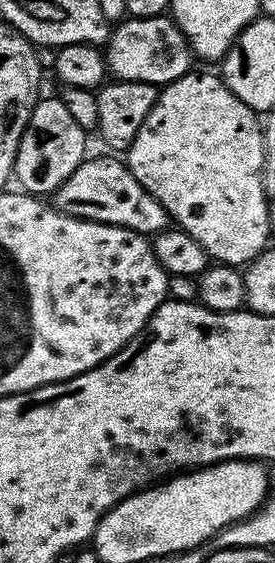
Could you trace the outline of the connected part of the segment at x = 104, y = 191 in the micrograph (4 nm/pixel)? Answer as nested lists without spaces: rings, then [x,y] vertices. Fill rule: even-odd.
[[[114,155],[106,157],[87,156],[60,183],[60,187],[52,194],[52,204],[61,213],[67,213],[80,219],[99,221],[105,225],[119,225],[137,233],[153,235],[163,233],[171,224],[168,211],[148,190],[132,175],[130,166],[125,160]]]

